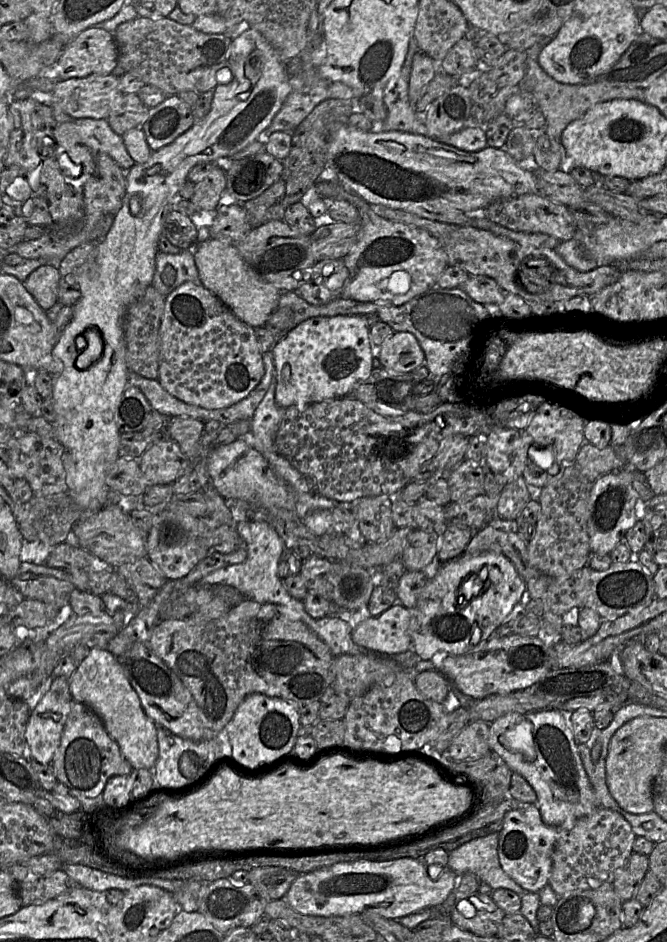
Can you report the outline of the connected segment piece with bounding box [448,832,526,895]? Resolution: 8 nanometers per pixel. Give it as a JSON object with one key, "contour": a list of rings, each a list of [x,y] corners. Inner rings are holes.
{"contour":[[[498,832],[472,839],[449,852],[448,868],[459,873],[473,873],[493,890],[510,889],[519,895],[526,891],[501,868],[498,853]]]}

